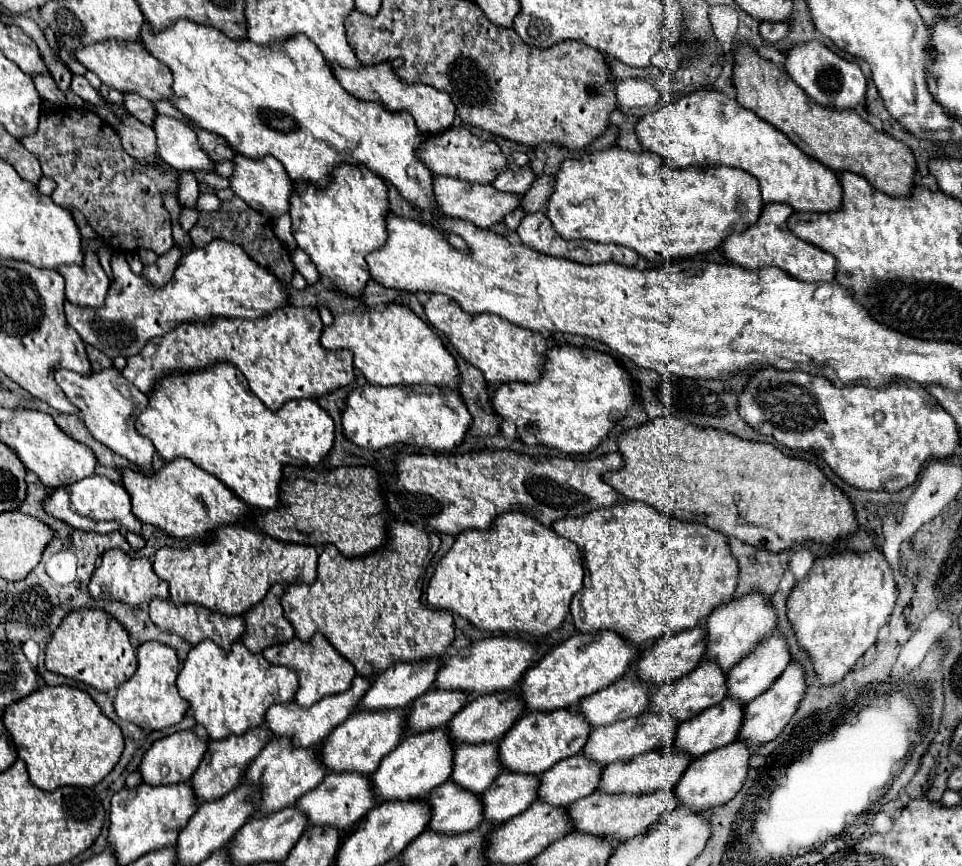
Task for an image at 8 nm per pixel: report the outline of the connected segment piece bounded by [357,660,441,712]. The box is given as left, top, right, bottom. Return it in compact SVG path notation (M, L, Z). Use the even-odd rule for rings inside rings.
M439 660L415 664L397 662L395 666L389 666L383 674L375 676L357 708L371 712L407 708L417 696L431 688L431 680L435 678L439 666Z

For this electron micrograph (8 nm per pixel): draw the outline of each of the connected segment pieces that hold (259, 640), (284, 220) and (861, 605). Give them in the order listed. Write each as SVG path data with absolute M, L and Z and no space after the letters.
M283 584L271 586L267 592L265 600L245 612L245 622L247 622L247 632L243 634L241 642L251 650L251 652L263 652L269 646L275 644L287 644L289 640L295 638L293 628L289 620L285 618L285 610L281 606L281 598L285 594Z
M289 214L281 216L281 218L275 222L275 236L277 236L289 250L293 250L293 248L297 246L295 240L293 240L293 234L291 234L291 218L289 218Z
M877 550L867 554L843 552L825 562L817 560L813 564L805 580L801 580L787 598L787 620L795 632L799 646L805 650L809 662L813 664L815 682L819 682L819 686L837 684L853 670L855 662L865 654L865 650L875 644L879 628L885 626L887 618L893 612L895 600L897 600L897 592L895 592L893 574L889 570L887 560Z

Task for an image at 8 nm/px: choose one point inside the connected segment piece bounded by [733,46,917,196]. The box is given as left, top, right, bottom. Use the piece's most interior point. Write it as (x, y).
(843, 141)

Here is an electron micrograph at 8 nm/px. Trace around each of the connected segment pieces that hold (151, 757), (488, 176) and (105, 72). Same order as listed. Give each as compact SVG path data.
M185 730L185 732L175 732L171 736L165 736L161 740L157 740L143 756L141 764L139 764L139 772L145 784L149 786L163 786L163 784L181 784L187 782L193 772L197 770L199 762L203 760L203 754L207 750L207 744L201 742L195 732Z
M449 128L441 134L435 136L427 136L425 146L419 148L419 158L431 166L431 170L439 176L453 176L471 184L491 184L499 170L507 170L507 158L505 154L499 150L499 146L491 140L481 140L477 136L473 136L467 128Z
M99 42L99 44L91 44L87 48L81 48L75 52L75 58L91 72L95 72L103 84L107 84L109 88L115 88L119 92L133 92L139 94L141 98L147 98L151 102L157 100L171 100L171 70L167 70L167 66L163 66L163 62L155 60L155 56L151 56L151 52L141 44L141 42L127 42L127 44L119 44L119 42Z

